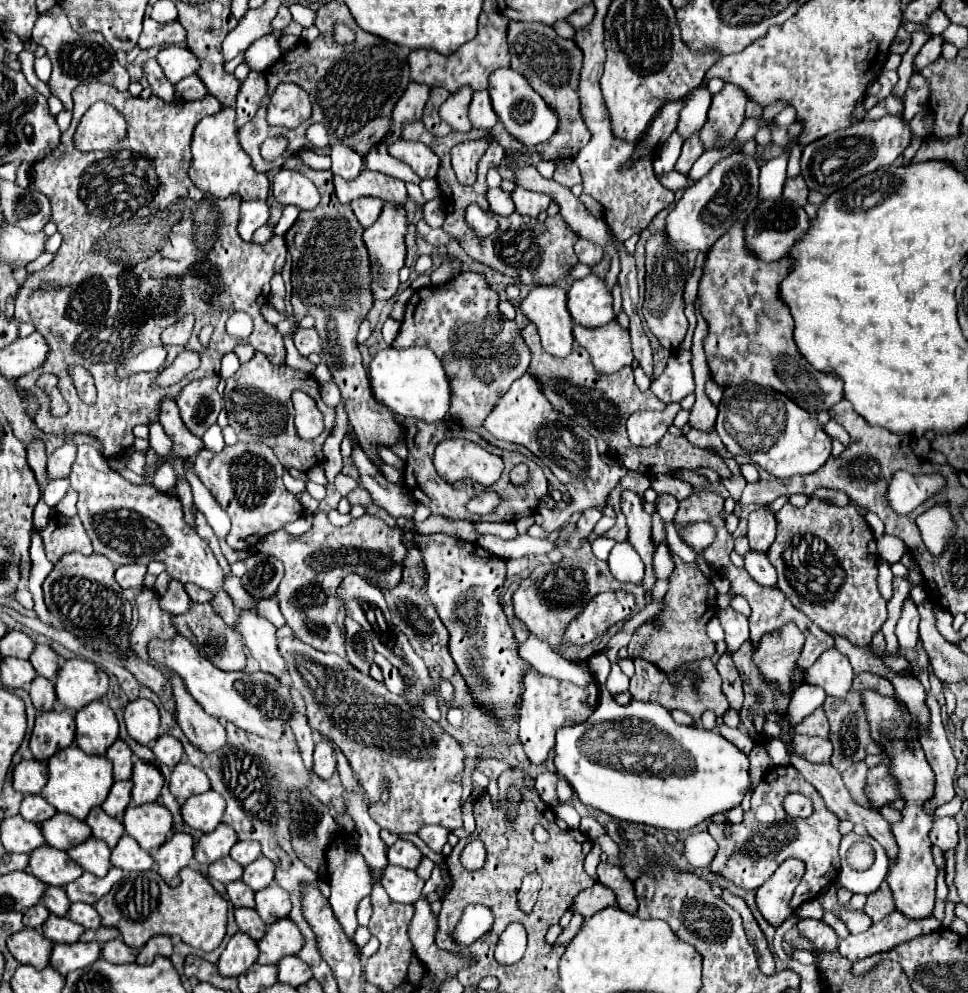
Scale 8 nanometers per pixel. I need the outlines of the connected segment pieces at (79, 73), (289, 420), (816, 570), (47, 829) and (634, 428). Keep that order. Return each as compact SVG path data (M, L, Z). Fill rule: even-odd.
M54 5L50 11L38 17L34 31L32 31L32 41L42 45L46 49L46 55L52 61L54 73L50 75L48 87L52 95L56 95L62 101L64 109L72 109L72 91L76 89L76 85L84 81L102 81L102 83L114 85L120 91L128 89L128 83L130 83L128 71L118 63L114 49L104 41L100 33L78 35L76 31L72 31L68 17L58 5Z
M256 353L248 363L242 363L240 369L236 371L234 377L226 379L226 389L224 389L224 405L228 411L228 421L234 427L238 439L242 443L266 443L268 447L274 449L278 461L284 465L284 469L298 469L300 473L306 473L310 467L324 463L322 455L322 445L330 437L334 429L334 407L324 405L320 399L320 385L318 381L304 373L290 369L288 365L276 367L268 361L264 353ZM294 391L304 391L312 399L316 399L318 409L324 413L324 433L316 437L314 441L300 441L294 429L294 407L292 407L292 393Z
M818 497L810 499L806 507L792 507L786 503L778 515L778 535L768 549L768 559L778 571L778 589L790 599L790 603L806 613L820 629L846 637L852 645L868 647L874 633L882 629L886 621L886 601L876 587L878 577L878 549L862 511L858 505L824 505Z
M56 813L52 819L44 821L40 825L42 835L50 847L56 847L62 851L68 851L70 847L80 845L84 839L90 837L88 825L84 821L72 819L66 813Z
M668 403L666 409L662 411L648 409L648 411L636 411L634 415L630 415L626 423L630 443L636 447L648 447L658 443L668 431L668 427L672 425L678 411L680 411L678 403Z

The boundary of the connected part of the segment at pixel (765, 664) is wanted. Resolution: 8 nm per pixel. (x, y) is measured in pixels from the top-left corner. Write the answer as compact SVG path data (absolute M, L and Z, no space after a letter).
M794 623L780 629L780 633L766 635L756 653L754 661L760 667L762 675L776 681L782 693L790 693L790 679L792 669L796 667L796 659L800 655L804 637Z

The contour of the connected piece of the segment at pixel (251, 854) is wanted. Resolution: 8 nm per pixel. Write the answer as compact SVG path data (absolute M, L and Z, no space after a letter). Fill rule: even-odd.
M238 841L232 849L230 849L230 857L240 863L242 867L246 867L248 863L252 863L256 857L260 857L260 843L258 841Z

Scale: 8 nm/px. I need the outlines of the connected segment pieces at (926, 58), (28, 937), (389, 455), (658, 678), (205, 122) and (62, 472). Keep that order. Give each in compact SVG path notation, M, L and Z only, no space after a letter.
M934 35L926 41L926 45L922 47L922 51L916 55L914 59L914 69L922 71L926 65L930 65L932 61L936 61L942 53L942 45L944 45L944 35Z
M22 929L8 937L8 951L24 965L32 965L34 969L44 969L50 961L52 941L48 941L36 929Z
M380 447L378 449L378 455L380 455L380 459L382 461L386 461L388 465L394 465L394 467L398 467L398 469L402 469L402 465L404 465L404 461L400 459L400 457L396 457L390 449L386 449L386 447Z
M634 659L634 661L636 661L636 675L630 679L630 689L628 689L632 699L652 701L652 703L658 703L658 705L666 707L668 711L682 709L682 711L690 713L696 723L700 721L700 715L706 709L716 711L718 717L722 717L728 711L728 701L722 693L722 679L720 679L720 675L718 675L718 671L716 671L716 667L712 665L710 659L694 661L690 665L684 665L678 673L678 679L680 679L678 687L672 687L668 677L662 671L658 671L656 665L652 665L648 661L642 661L642 659Z
M224 107L220 113L212 117L204 117L198 127L194 129L194 139L192 139L192 167L188 171L190 179L206 193L226 199L228 195L238 193L244 201L254 201L254 199L266 199L268 197L268 177L262 173L256 173L252 167L250 155L240 147L238 137L236 137L236 125L234 125L236 113L230 107Z
M62 445L58 447L50 457L48 457L48 465L46 465L46 473L50 479L58 479L58 477L68 477L70 467L76 459L76 445Z

